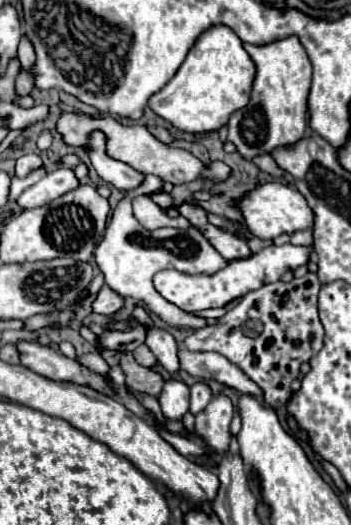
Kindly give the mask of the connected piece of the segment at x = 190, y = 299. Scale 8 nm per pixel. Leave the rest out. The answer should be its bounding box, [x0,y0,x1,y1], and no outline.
[154,243,312,311]

